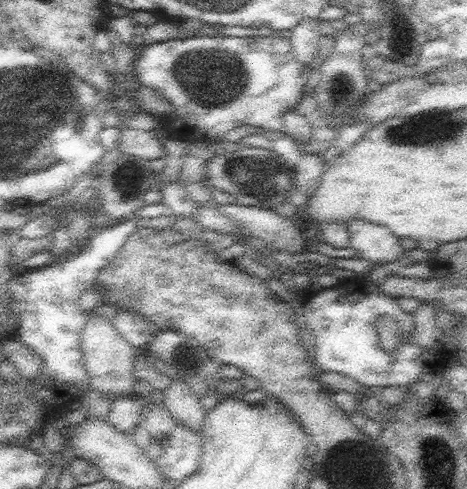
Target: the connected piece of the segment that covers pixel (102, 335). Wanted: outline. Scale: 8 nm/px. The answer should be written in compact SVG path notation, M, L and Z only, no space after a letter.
M94 310L86 312L86 322L82 336L82 353L90 377L89 391L97 390L108 399L121 399L122 396L132 394L138 383L133 375L133 368L141 349L136 349L120 335L112 319L98 316Z

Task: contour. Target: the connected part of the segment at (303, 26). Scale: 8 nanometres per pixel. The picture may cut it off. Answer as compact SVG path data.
M305 18L288 33L296 58L307 65L317 64L319 40L322 36L318 23L319 20Z

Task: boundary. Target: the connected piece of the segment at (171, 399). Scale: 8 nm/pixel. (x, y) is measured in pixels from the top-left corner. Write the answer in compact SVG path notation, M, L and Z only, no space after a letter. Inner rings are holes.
M181 379L174 381L163 392L164 405L172 418L184 423L192 430L202 431L208 410L200 404L200 398L191 386Z

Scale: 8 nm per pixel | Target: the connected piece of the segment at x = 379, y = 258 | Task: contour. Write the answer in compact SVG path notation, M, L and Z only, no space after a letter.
M350 219L347 222L350 233L350 247L357 252L356 257L381 265L394 262L404 255L400 237L387 226L371 223L366 219Z

